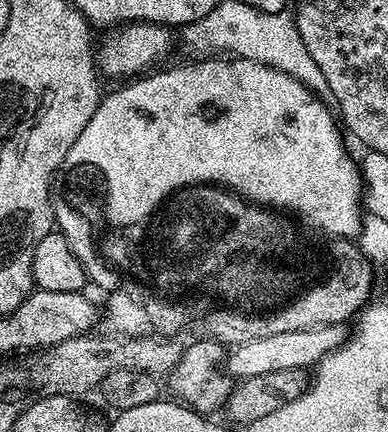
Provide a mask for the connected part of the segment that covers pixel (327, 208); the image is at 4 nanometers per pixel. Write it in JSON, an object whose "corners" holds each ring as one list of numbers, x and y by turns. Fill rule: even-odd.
{"corners":[[203,57,198,61,191,61,195,63,187,63,184,67,171,67,168,71,159,71,156,70,154,73,144,74,142,77,136,78,134,81,128,82,126,85,120,86,123,87,120,91,115,91,112,95,104,94,99,100,99,108,93,113,93,117,89,121,89,125,85,125,85,129,81,133,81,137,77,137,77,141,73,145,73,149,69,149,67,154,67,163,96,163,97,165,105,165,106,167,111,168,111,176,113,177,113,197,121,201,121,206,123,208,123,216,125,221,133,221,137,225,142,224,142,219,147,219,150,215,154,216,157,211,157,200,159,195,164,195,166,191,170,190,170,185,175,183,176,180,181,180,186,187,198,183,201,179,224,179,230,183,239,183,239,194,243,195,244,198,251,201,256,201,257,199,267,199,267,203,271,208,287,208,289,210,296,210,298,212,303,212,303,215,311,215,311,220,314,223,322,223,322,228,328,228,331,234,341,235,344,237,355,237,362,232,363,229,363,220,365,218,364,208,361,206,361,200,365,195,365,188,363,185,363,176,361,174,360,168,357,166,356,160,355,163,351,160,351,155,347,152,347,147,343,144,343,135,344,132,341,130,340,124,337,122,336,116,335,119,331,116,332,108,322,103,320,96,316,92,311,91,305,86,301,81,294,79,292,75,287,75,284,71,278,71,272,67,266,67,260,63,255,63,251,59,240,59,238,57]]}

